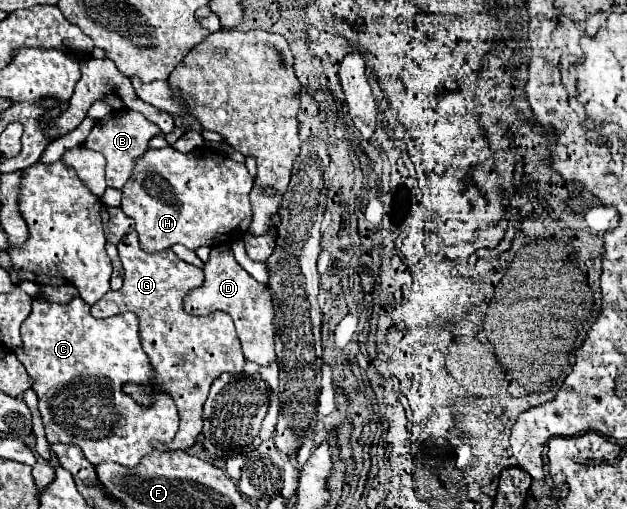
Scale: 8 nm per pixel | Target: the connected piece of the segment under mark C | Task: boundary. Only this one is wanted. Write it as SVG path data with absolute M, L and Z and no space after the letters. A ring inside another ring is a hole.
M72 298L66 304L34 300L30 316L22 322L22 340L24 340L24 348L16 352L16 358L26 366L28 374L34 378L34 392L38 394L40 400L38 408L50 444L54 442L76 444L94 466L104 460L110 460L132 468L140 464L140 460L150 450L154 450L150 446L152 440L162 440L162 442L174 440L180 418L168 394L156 390L152 394L154 406L142 408L132 400L132 396L122 392L122 386L128 382L146 384L152 380L152 366L138 338L136 314L124 312L118 316L96 320L90 314L90 306L84 304L80 298Z

